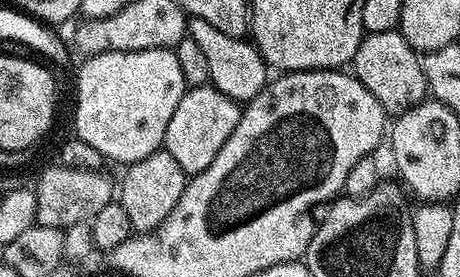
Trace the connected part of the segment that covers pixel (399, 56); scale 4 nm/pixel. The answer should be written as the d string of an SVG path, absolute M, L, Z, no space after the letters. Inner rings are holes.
M399 29L365 33L350 66L355 78L370 92L370 96L374 96L378 104L382 104L385 115L402 115L429 97L426 76L422 72L421 55L401 36Z

